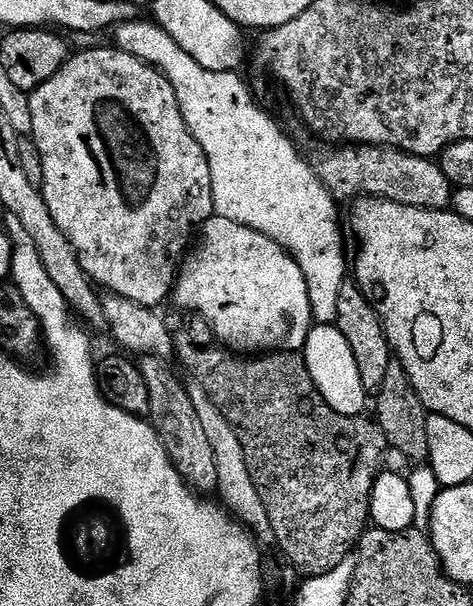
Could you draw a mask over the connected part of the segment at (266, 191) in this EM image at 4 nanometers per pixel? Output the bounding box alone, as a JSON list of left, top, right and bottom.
[115,19,350,325]

